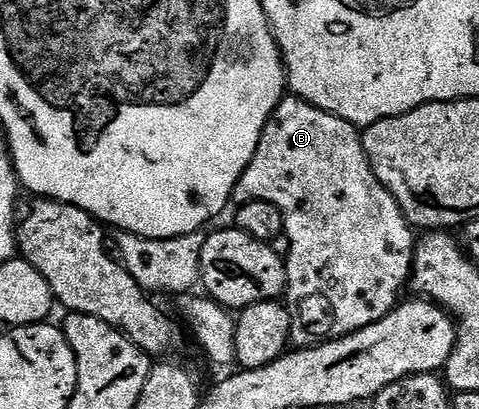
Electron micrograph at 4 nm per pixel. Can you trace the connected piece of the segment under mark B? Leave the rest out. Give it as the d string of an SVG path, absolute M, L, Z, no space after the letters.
M287 95L274 108L274 114L268 119L264 131L260 135L260 143L256 147L256 155L252 163L240 175L240 179L234 188L233 200L241 203L243 201L267 201L276 207L280 207L284 219L284 232L292 243L292 251L285 257L286 262L286 291L284 294L285 304L290 311L290 345L299 349L311 349L317 345L323 345L329 341L340 339L344 335L352 335L388 315L399 304L403 296L402 288L410 285L410 273L414 269L414 246L416 244L415 230L412 228L405 215L400 211L396 199L376 179L372 167L366 158L366 152L362 146L362 133L357 125L348 123L320 107L316 107L300 98Z

